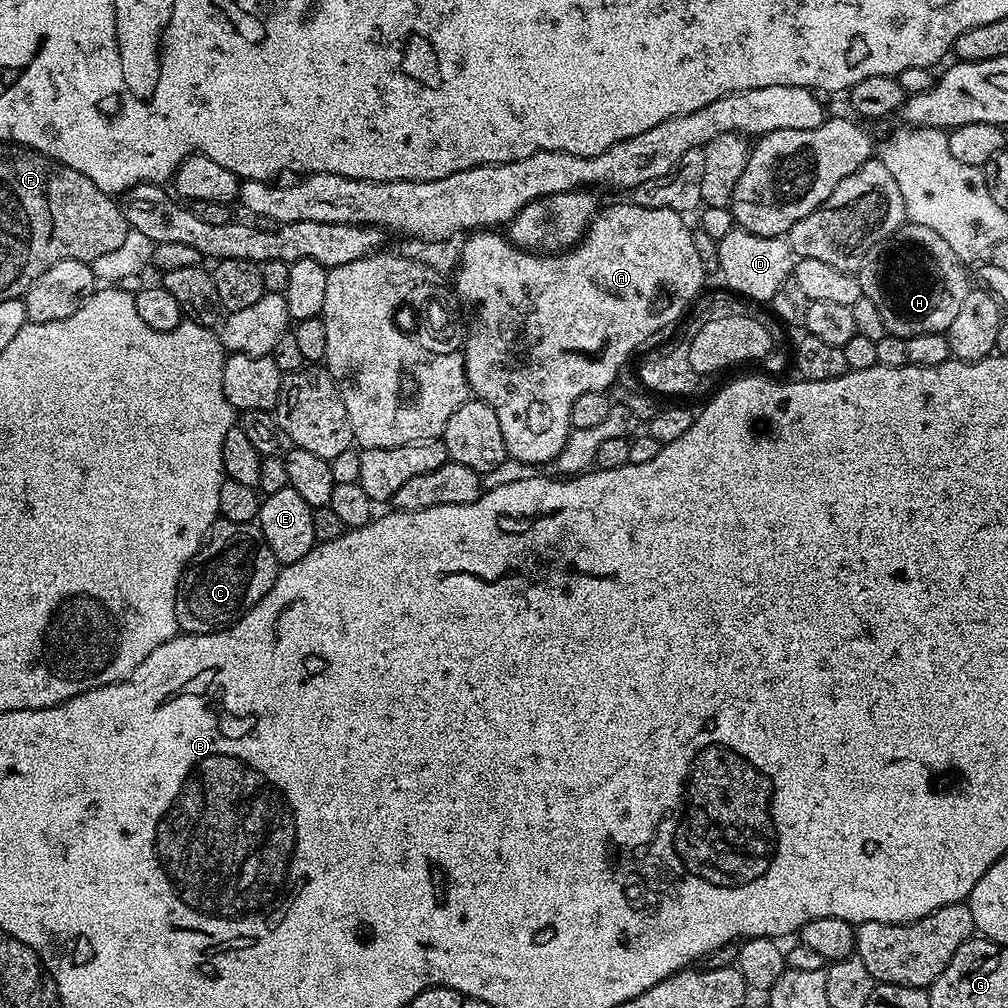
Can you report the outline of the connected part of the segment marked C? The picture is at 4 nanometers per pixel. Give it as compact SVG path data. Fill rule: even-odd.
M217 518L210 526L210 530L204 536L204 541L200 543L200 548L194 554L194 558L188 563L184 573L180 576L180 585L176 588L176 627L181 633L187 634L193 632L194 634L202 634L203 632L214 632L222 628L228 627L228 625L234 623L235 620L239 620L241 616L245 616L250 609L254 607L256 603L262 597L264 597L270 590L270 586L274 586L276 581L276 573L278 571L278 565L274 554L270 550L270 546L264 540L263 534L260 533L259 527L255 523L243 524L242 522L230 522L229 520L222 520Z

